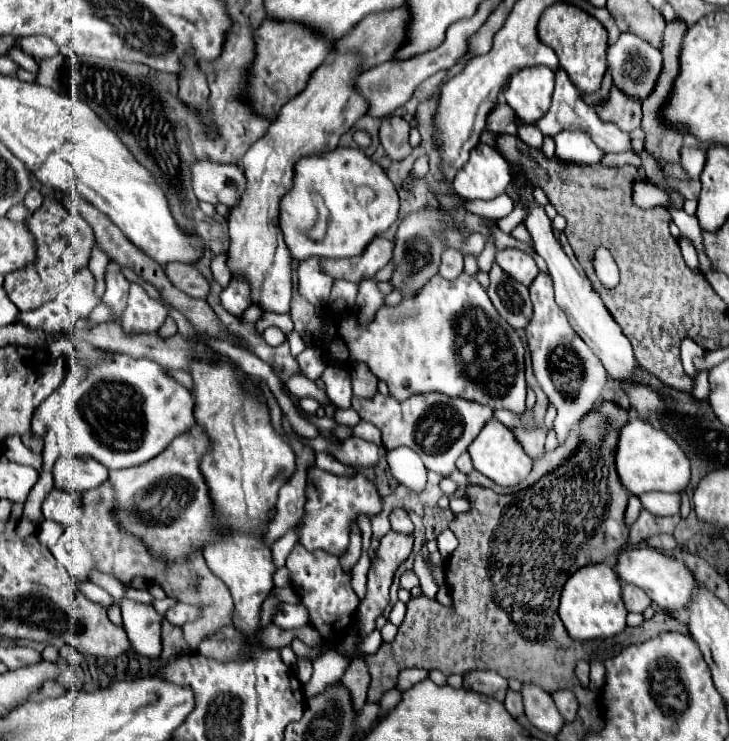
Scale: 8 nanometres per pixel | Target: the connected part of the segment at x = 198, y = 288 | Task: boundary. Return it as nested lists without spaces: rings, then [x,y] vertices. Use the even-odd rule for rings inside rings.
[[[167,263],[165,265],[165,275],[169,277],[169,281],[177,289],[181,289],[183,293],[187,293],[189,297],[207,299],[209,293],[211,293],[209,281],[193,265],[187,265],[187,263]]]

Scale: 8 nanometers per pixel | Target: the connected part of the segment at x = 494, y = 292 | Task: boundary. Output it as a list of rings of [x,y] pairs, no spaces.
[[[493,263],[489,271],[491,285],[487,289],[497,313],[511,323],[515,329],[523,329],[531,321],[531,299],[529,299],[529,289],[503,273],[497,263]]]

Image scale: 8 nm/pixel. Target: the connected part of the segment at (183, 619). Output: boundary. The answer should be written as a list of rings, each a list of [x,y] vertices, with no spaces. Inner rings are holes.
[[[175,603],[171,609],[167,609],[167,613],[165,613],[165,619],[169,619],[173,625],[177,625],[177,627],[181,627],[183,623],[187,623],[187,621],[193,621],[193,619],[197,619],[195,615],[197,615],[199,611],[193,607],[193,605],[183,605],[183,603]]]

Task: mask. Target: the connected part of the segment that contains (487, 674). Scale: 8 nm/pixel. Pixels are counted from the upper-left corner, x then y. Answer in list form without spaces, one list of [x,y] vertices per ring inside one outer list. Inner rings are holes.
[[[473,671],[463,679],[463,687],[467,691],[481,693],[481,695],[487,695],[491,699],[503,701],[505,693],[509,689],[509,683],[493,671]]]

